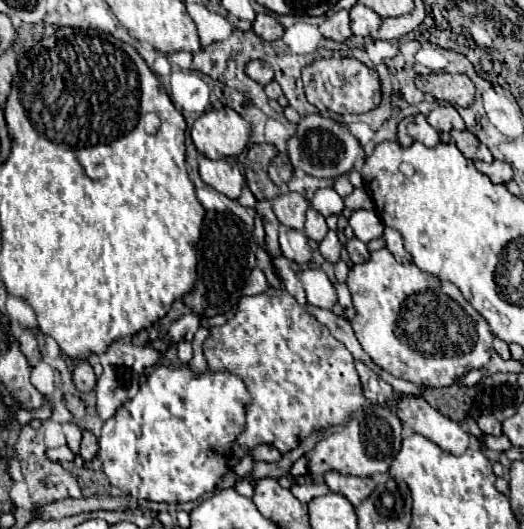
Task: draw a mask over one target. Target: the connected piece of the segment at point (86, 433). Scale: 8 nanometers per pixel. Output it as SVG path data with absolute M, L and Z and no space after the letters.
M82 430L82 448L80 448L80 456L84 458L84 462L90 462L98 452L98 438L90 432L90 430Z

